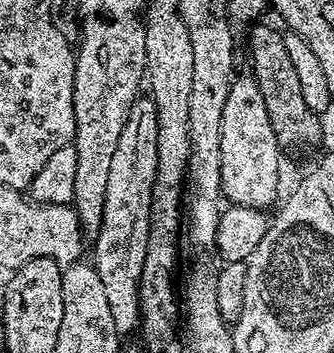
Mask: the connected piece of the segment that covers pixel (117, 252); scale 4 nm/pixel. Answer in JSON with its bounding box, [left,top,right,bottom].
[93,95,159,337]

